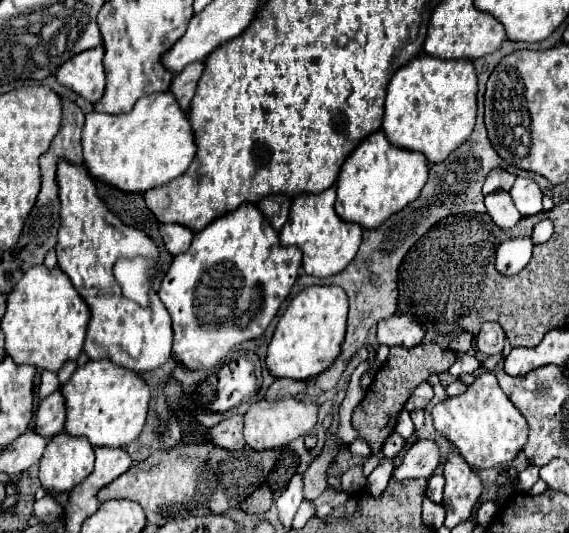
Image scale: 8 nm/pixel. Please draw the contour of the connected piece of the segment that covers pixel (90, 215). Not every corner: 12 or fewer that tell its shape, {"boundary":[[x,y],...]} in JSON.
{"boundary":[[59,162],[59,268],[91,310],[85,354],[133,372],[171,358],[171,316],[121,296],[113,264],[153,240]]}

